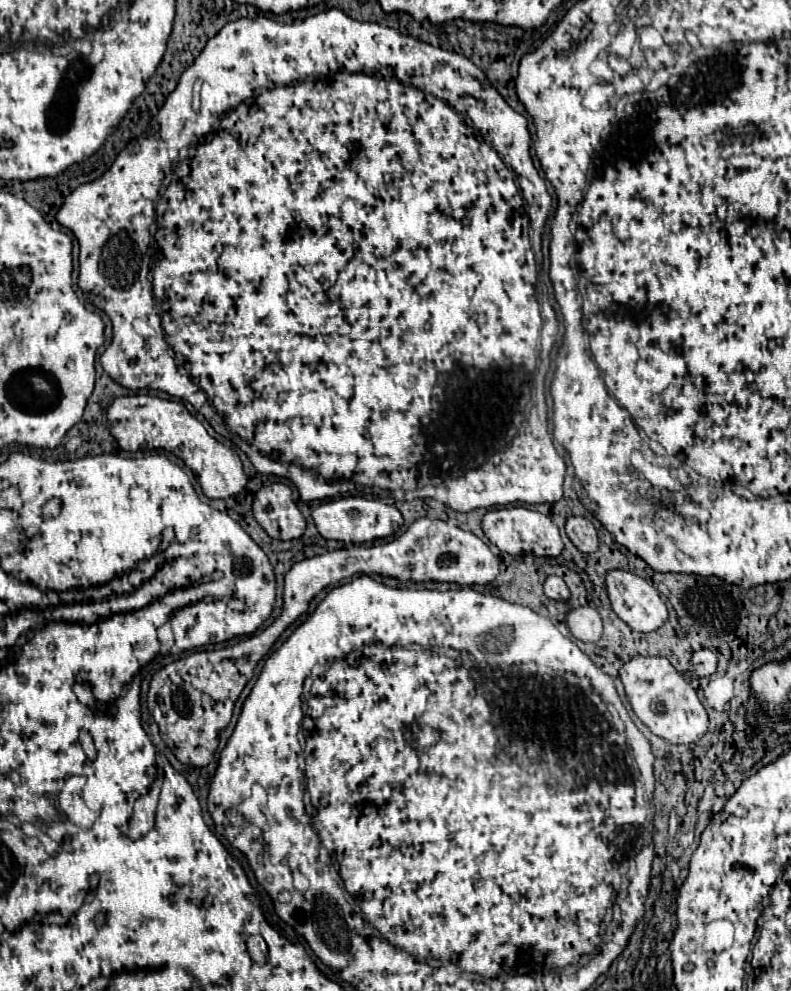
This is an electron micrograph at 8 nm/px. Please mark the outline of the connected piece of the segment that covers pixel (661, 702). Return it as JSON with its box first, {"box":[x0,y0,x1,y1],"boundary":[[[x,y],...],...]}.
{"box":[619,657,709,745],"boundary":[[[633,657],[619,671],[627,699],[635,715],[659,737],[673,745],[689,745],[701,739],[709,729],[709,717],[697,697],[697,689],[679,675],[665,657]]]}

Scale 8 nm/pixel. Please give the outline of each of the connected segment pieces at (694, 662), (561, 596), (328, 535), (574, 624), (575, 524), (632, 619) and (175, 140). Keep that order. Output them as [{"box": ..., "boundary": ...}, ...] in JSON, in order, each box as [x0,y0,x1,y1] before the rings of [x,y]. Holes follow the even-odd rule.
[{"box":[691,649,717,677],"boundary":[[[701,649],[693,653],[691,659],[691,677],[707,677],[713,675],[717,669],[717,657],[709,649]]]},{"box":[543,575,571,601],"boundary":[[[555,575],[547,577],[547,581],[545,581],[543,587],[545,587],[545,595],[549,599],[569,601],[569,597],[571,597],[571,593],[569,593],[569,589],[567,589],[567,585],[565,585],[565,581],[561,577],[555,577]]]},{"box":[311,497,403,543],"boundary":[[[341,497],[335,501],[327,501],[319,505],[311,513],[311,517],[317,525],[317,531],[325,539],[333,539],[341,543],[371,543],[375,539],[393,535],[403,525],[403,517],[397,507],[381,503],[381,501],[365,499],[365,497]]]},{"box":[567,605,603,641],"boundary":[[[591,605],[571,609],[567,615],[567,625],[569,625],[571,633],[581,641],[599,641],[599,637],[603,633],[601,617],[599,617],[597,609],[593,609]]]},{"box":[565,517,599,553],"boundary":[[[569,517],[565,525],[567,537],[583,553],[595,553],[599,547],[599,537],[595,525],[585,517]]]},{"box":[607,571,669,631],"boundary":[[[609,571],[607,591],[617,617],[635,631],[655,631],[669,617],[659,591],[631,571]]]},{"box":[57,9,565,513],"boundary":[[[329,9],[329,11],[323,11],[323,13],[319,13],[319,15],[313,15],[313,17],[307,17],[307,19],[303,19],[303,21],[299,21],[299,23],[291,23],[291,25],[285,25],[285,23],[279,23],[279,21],[273,21],[273,19],[269,19],[269,17],[257,17],[257,19],[237,19],[237,21],[231,21],[231,23],[227,23],[227,25],[225,25],[225,27],[223,27],[223,29],[221,29],[221,31],[219,31],[219,33],[217,33],[217,35],[215,35],[215,37],[211,37],[211,39],[209,39],[209,41],[207,41],[207,45],[205,45],[205,47],[203,47],[203,51],[201,51],[201,53],[199,53],[199,57],[197,57],[197,59],[195,59],[195,61],[193,61],[193,63],[191,63],[191,65],[189,65],[189,67],[187,67],[187,69],[185,69],[185,71],[183,71],[183,75],[181,75],[181,79],[179,79],[179,83],[177,83],[177,89],[175,89],[175,91],[173,91],[173,93],[171,93],[171,95],[169,95],[169,97],[167,97],[167,101],[165,101],[165,105],[163,105],[163,107],[161,107],[161,109],[159,109],[159,113],[157,113],[157,115],[155,115],[155,116],[154,116],[154,117],[153,117],[153,118],[152,118],[152,121],[154,121],[154,122],[157,122],[157,123],[159,123],[159,134],[156,134],[156,135],[141,135],[141,136],[140,136],[140,137],[138,137],[138,138],[134,138],[134,139],[132,139],[132,140],[137,140],[137,141],[129,141],[129,143],[127,143],[127,145],[125,145],[125,149],[123,149],[123,151],[121,151],[121,153],[119,153],[119,155],[117,155],[117,159],[115,159],[115,161],[113,161],[113,165],[111,165],[111,167],[109,167],[109,171],[105,171],[105,175],[101,175],[101,179],[95,179],[95,181],[93,181],[93,183],[83,183],[83,185],[81,185],[81,187],[77,187],[77,189],[75,189],[75,191],[71,191],[71,193],[69,193],[69,195],[67,195],[67,197],[65,197],[65,201],[63,201],[63,205],[61,205],[61,209],[59,209],[59,211],[57,211],[57,221],[59,221],[59,223],[61,223],[61,225],[63,225],[63,227],[67,227],[67,229],[71,229],[71,231],[73,231],[73,235],[75,235],[75,237],[77,237],[77,241],[79,241],[79,249],[81,249],[81,253],[79,253],[79,289],[81,289],[81,291],[83,291],[83,297],[85,297],[85,301],[89,301],[89,303],[91,303],[91,305],[95,305],[95,307],[97,307],[97,309],[103,309],[103,311],[105,311],[105,313],[107,313],[107,315],[109,315],[109,319],[111,319],[111,323],[113,323],[113,341],[111,341],[111,345],[109,345],[109,347],[107,347],[107,349],[105,349],[105,353],[103,353],[103,355],[101,355],[101,357],[99,357],[99,361],[101,361],[101,365],[103,365],[103,369],[105,369],[105,373],[107,373],[107,375],[109,375],[109,377],[111,377],[111,379],[113,379],[113,381],[117,381],[117,383],[119,383],[119,385],[123,385],[123,387],[127,387],[127,389],[133,389],[133,391],[137,391],[137,389],[157,389],[157,391],[165,391],[165,393],[169,393],[169,395],[173,395],[173,397],[179,397],[179,399],[185,399],[185,397],[187,397],[187,389],[189,389],[189,387],[191,387],[191,385],[195,385],[195,383],[197,383],[197,385],[199,385],[199,387],[201,387],[201,389],[203,389],[203,391],[205,391],[205,395],[207,395],[207,397],[209,397],[209,401],[211,401],[211,403],[213,403],[213,405],[215,405],[215,409],[217,409],[217,413],[219,413],[219,415],[223,415],[223,421],[225,421],[225,423],[227,423],[227,427],[229,427],[229,429],[231,429],[231,431],[233,431],[233,433],[237,433],[237,435],[239,435],[239,437],[241,437],[241,439],[243,439],[243,441],[235,441],[235,445],[237,445],[237,447],[239,447],[239,449],[241,449],[241,451],[243,451],[243,453],[245,453],[245,455],[247,455],[247,457],[249,457],[249,459],[251,459],[251,463],[253,463],[253,467],[255,467],[255,471],[257,471],[257,473],[261,473],[261,475],[277,475],[277,477],[285,477],[285,479],[289,479],[289,481],[291,481],[291,483],[293,483],[293,485],[295,485],[295,487],[297,487],[297,489],[299,489],[299,495],[301,495],[301,499],[303,499],[303,501],[315,501],[315,499],[327,499],[327,497],[337,497],[337,495],[351,495],[351,491],[353,491],[353,490],[354,490],[354,489],[355,489],[355,484],[354,484],[354,483],[361,483],[361,485],[369,485],[369,487],[381,487],[381,489],[389,489],[389,491],[393,491],[393,489],[399,489],[399,487],[401,487],[401,485],[399,485],[399,483],[405,483],[405,487],[401,487],[401,489],[403,489],[403,491],[401,491],[401,493],[403,493],[403,495],[401,495],[401,499],[405,499],[405,501],[413,501],[413,499],[417,499],[417,497],[421,497],[421,499],[423,499],[423,497],[431,497],[431,499],[435,499],[435,501],[439,501],[439,503],[443,503],[443,504],[445,504],[445,505],[449,505],[449,507],[451,507],[451,509],[453,509],[453,511],[465,511],[465,513],[467,513],[467,511],[473,511],[473,509],[477,509],[477,507],[495,507],[495,505],[509,505],[509,503],[515,503],[515,501],[521,501],[521,503],[531,503],[531,505],[533,505],[533,503],[555,503],[555,501],[559,501],[559,499],[561,499],[561,497],[563,497],[563,477],[565,477],[565,461],[563,461],[563,457],[559,457],[559,453],[557,453],[557,451],[555,451],[555,447],[553,447],[553,441],[551,441],[551,435],[549,435],[549,431],[547,431],[547,405],[545,405],[545,397],[543,397],[543,385],[541,385],[541,381],[539,381],[539,397],[537,397],[537,399],[539,399],[539,403],[537,403],[537,405],[535,405],[535,409],[531,409],[531,415],[529,415],[529,427],[527,427],[527,429],[523,429],[523,433],[521,433],[521,435],[517,435],[517,437],[515,437],[515,433],[513,433],[513,431],[515,431],[515,427],[517,427],[517,433],[519,433],[519,429],[521,429],[521,423],[523,423],[523,419],[525,419],[525,411],[527,411],[527,407],[529,407],[529,403],[531,403],[531,387],[533,387],[533,371],[535,371],[535,369],[537,369],[537,363],[539,363],[539,351],[541,351],[541,347],[539,347],[539,335],[541,335],[541,343],[543,343],[543,351],[541,351],[541,359],[543,359],[543,361],[545,361],[545,363],[547,363],[547,357],[549,357],[549,351],[551,351],[551,347],[553,347],[553,343],[555,343],[555,337],[557,337],[557,331],[559,331],[559,321],[557,321],[557,315],[555,315],[555,311],[553,311],[553,307],[551,307],[551,305],[549,305],[549,303],[547,303],[547,301],[545,301],[545,303],[543,303],[543,307],[541,307],[541,305],[539,305],[539,301],[537,301],[537,297],[535,297],[535,283],[537,283],[537,265],[535,265],[535,263],[533,263],[533,251],[529,251],[529,219],[531,219],[531,227],[533,227],[533,231],[535,231],[535,233],[539,233],[539,235],[541,235],[541,233],[543,233],[543,227],[545,227],[545,221],[547,221],[547,215],[549,215],[549,211],[551,211],[551,197],[549,197],[549,193],[547,193],[547,187],[545,187],[545,181],[543,181],[543,179],[541,179],[541,177],[539,177],[539,173],[537,173],[537,169],[535,169],[535,167],[533,167],[533,161],[531,161],[531,155],[529,155],[529,143],[531,143],[531,135],[529,135],[529,127],[527,127],[527,119],[525,119],[525,117],[523,117],[523,115],[519,115],[519,113],[517,113],[517,111],[513,111],[513,109],[511,109],[511,107],[509,107],[509,105],[507,105],[507,103],[505,103],[505,99],[503,99],[503,97],[501,97],[501,95],[499,95],[499,93],[497,93],[497,89],[495,89],[495,87],[493,87],[493,85],[491,85],[491,83],[489,83],[489,81],[487,81],[487,77],[485,77],[485,73],[483,73],[483,71],[481,71],[481,69],[479,69],[479,67],[477,67],[477,65],[475,65],[475,63],[471,63],[471,61],[469,61],[469,59],[467,59],[467,57],[463,57],[463,55],[459,55],[459,53],[455,53],[455,51],[445,51],[445,49],[439,49],[439,47],[433,47],[433,45],[429,45],[429,43],[423,43],[423,41],[419,41],[419,39],[415,39],[415,37],[409,37],[409,35],[403,35],[403,33],[399,33],[399,31],[397,31],[397,29],[391,29],[391,27],[385,27],[385,25],[379,25],[379,23],[367,23],[367,21],[363,21],[363,23],[361,23],[361,21],[355,21],[355,19],[351,19],[351,17],[349,17],[349,15],[347,15],[347,13],[345,13],[345,11],[341,11],[341,9]],[[197,79],[201,79],[201,81],[203,81],[203,85],[201,85],[201,103],[199,103],[199,109],[197,109],[197,111],[195,111],[195,109],[193,109],[193,83],[195,83],[195,81],[197,81]],[[461,117],[465,117],[465,119],[469,119],[469,121],[471,121],[471,123],[473,123],[473,125],[475,125],[475,127],[477,127],[477,129],[479,129],[479,131],[481,131],[481,135],[485,135],[485,137],[487,137],[487,139],[491,139],[491,145],[493,145],[493,147],[489,147],[489,143],[485,143],[485,139],[481,139],[481,135],[477,135],[477,131],[473,131],[473,127],[469,127],[469,123],[465,123],[465,119],[461,119]],[[195,141],[199,141],[199,143],[197,143],[197,147],[195,147],[195,155],[193,155],[193,157],[191,157],[191,159],[183,159],[183,161],[179,161],[179,159],[177,159],[177,155],[179,155],[179,149],[181,149],[181,147],[185,147],[185,145],[189,145],[189,143],[191,143],[191,145],[193,145],[193,143],[195,143]],[[171,171],[173,171],[173,183],[169,183],[169,187],[167,187],[167,189],[165,189],[165,193],[163,193],[163,195],[161,195],[161,199],[159,199],[159,203],[157,203],[157,209],[155,209],[155,219],[157,219],[157,233],[155,233],[155,243],[157,243],[157,263],[155,263],[155,267],[153,267],[153,289],[151,289],[151,283],[149,283],[149,255],[147,255],[147,251],[149,251],[149,225],[151,225],[151,223],[153,223],[153,207],[155,207],[155,201],[157,201],[157,197],[159,197],[159,191],[157,191],[157,189],[159,189],[159,187],[161,187],[161,181],[163,181],[163,177],[165,177],[165,175],[169,175],[169,173],[171,173]],[[521,193],[523,193],[523,197],[525,197],[525,203],[527,203],[527,213],[529,213],[529,219],[525,219],[525,211],[523,211],[523,199],[521,199]],[[153,295],[155,295],[155,301],[157,301],[157,303],[159,303],[159,307],[161,307],[161,319],[159,319],[159,315],[157,315],[157,311],[155,311],[155,303],[153,303]],[[135,321],[141,321],[141,323],[147,323],[147,327],[149,327],[149,331],[147,331],[147,333],[139,333],[139,331],[137,331],[137,329],[135,329]],[[427,365],[433,365],[433,367],[435,367],[435,371],[421,371],[421,369],[423,369],[423,367],[427,367]],[[473,407],[481,407],[481,423],[477,423],[477,435],[465,435],[465,433],[467,433],[467,431],[469,431],[469,429],[467,429],[467,427],[465,427],[465,423],[471,423],[471,421],[473,421],[473,419],[471,419],[471,415],[473,415]],[[231,409],[233,409],[233,411],[237,411],[237,413],[239,413],[239,417],[237,417],[237,419],[229,419],[229,417],[227,417],[227,415],[231,415],[231,413],[229,413],[229,411],[231,411]],[[323,411],[325,411],[325,413],[329,413],[329,419],[331,419],[331,423],[329,423],[329,427],[327,427],[327,425],[325,425],[325,429],[321,429],[321,415],[325,415],[325,413],[323,413]]]}]

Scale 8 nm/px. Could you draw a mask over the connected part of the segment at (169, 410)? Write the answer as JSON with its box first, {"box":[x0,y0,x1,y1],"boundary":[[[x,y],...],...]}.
{"box":[107,395,247,499],"boundary":[[[151,395],[117,397],[107,409],[107,421],[111,435],[125,451],[141,451],[145,445],[147,449],[165,449],[177,455],[197,475],[201,491],[209,499],[233,497],[245,489],[247,477],[239,455],[213,439],[183,403]]]}

